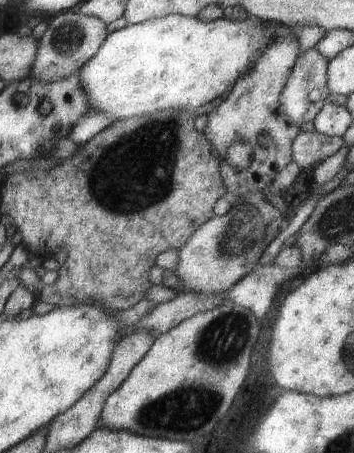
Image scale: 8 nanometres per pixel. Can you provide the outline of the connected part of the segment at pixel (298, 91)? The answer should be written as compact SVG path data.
M316 48L305 49L297 55L290 75L280 92L280 107L286 119L297 126L307 121L313 121L317 111L325 104L329 94L327 88L327 61L316 51Z

